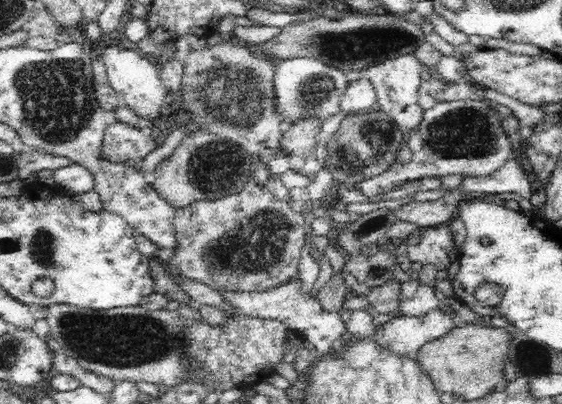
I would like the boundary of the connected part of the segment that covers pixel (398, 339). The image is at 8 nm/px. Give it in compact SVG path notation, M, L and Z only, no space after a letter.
M441 307L422 315L393 317L378 340L389 349L416 360L421 346L450 334L460 325L460 319Z

